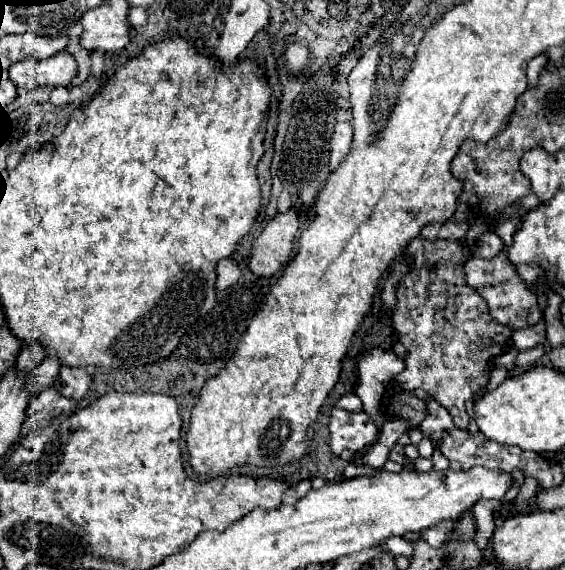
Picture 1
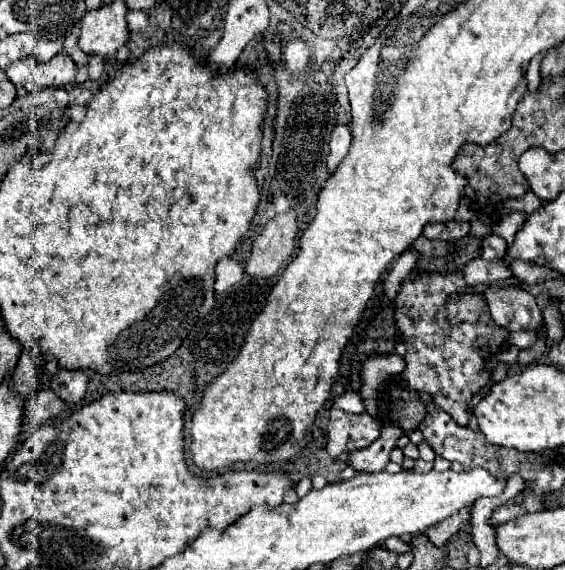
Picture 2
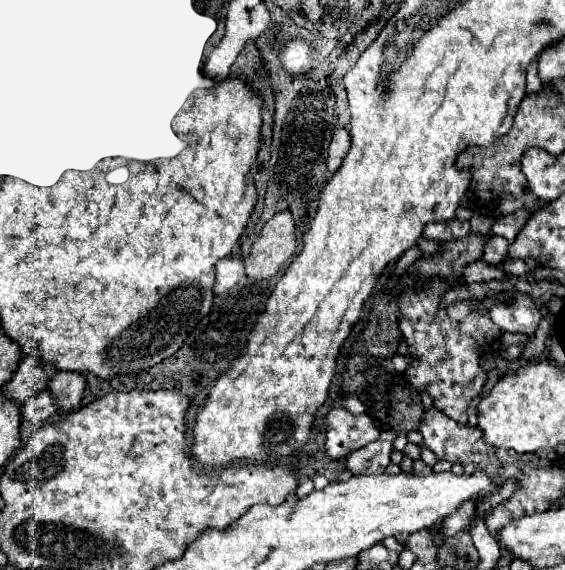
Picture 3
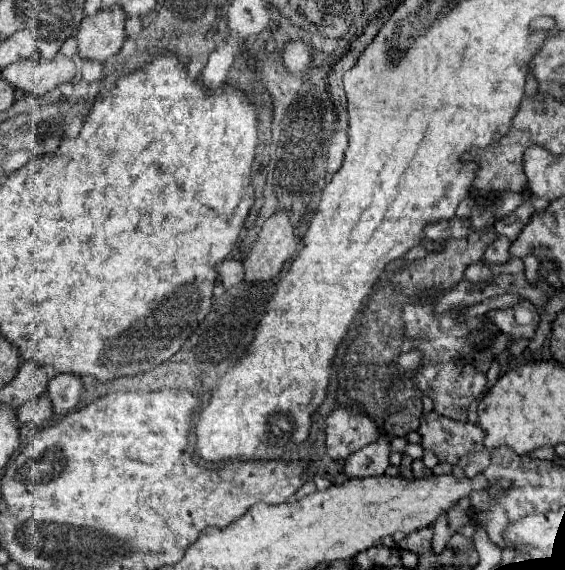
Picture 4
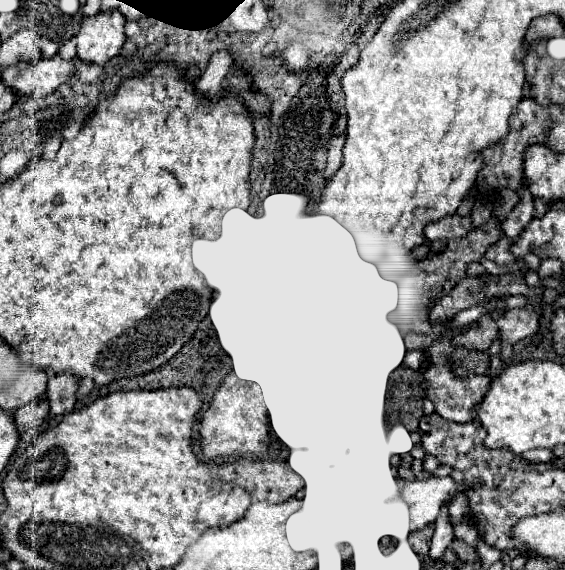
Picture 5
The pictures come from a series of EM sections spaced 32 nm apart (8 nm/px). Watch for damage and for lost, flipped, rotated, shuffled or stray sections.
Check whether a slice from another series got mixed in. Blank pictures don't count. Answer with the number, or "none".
none

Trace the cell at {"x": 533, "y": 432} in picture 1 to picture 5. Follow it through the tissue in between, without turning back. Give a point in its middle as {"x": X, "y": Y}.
{"x": 533, "y": 404}

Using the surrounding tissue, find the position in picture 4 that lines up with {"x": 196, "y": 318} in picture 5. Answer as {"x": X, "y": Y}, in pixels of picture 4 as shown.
{"x": 196, "y": 318}

